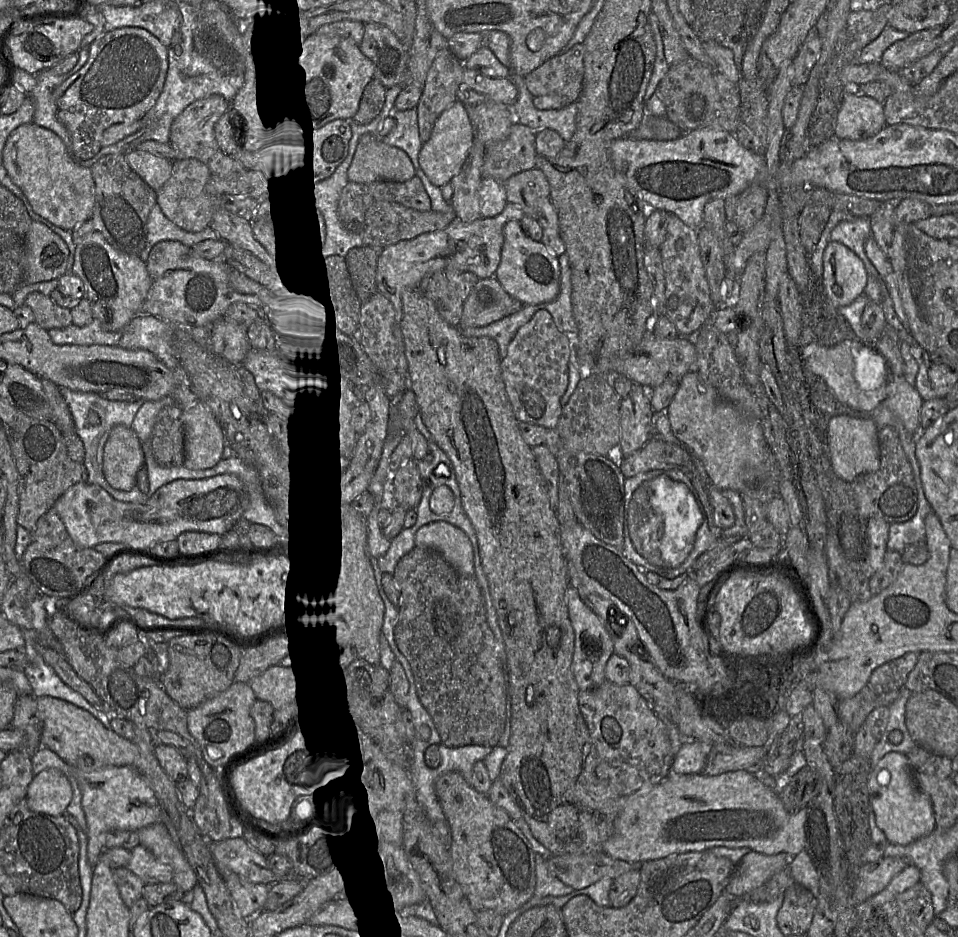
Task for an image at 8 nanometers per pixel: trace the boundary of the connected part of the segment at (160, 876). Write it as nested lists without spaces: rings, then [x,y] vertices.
[[[140,844],[131,850],[131,859],[126,868],[137,875],[145,885],[173,881],[171,866],[159,861]]]

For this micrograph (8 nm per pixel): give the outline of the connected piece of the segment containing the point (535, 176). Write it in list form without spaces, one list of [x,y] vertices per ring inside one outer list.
[[[538,168],[522,171],[511,176],[504,182],[504,189],[508,203],[515,204],[520,207],[526,215],[534,218],[536,218],[537,201],[542,198],[549,198],[550,196],[549,182],[543,171]]]

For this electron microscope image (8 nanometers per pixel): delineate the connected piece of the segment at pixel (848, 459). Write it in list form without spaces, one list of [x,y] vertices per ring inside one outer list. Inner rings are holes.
[[[844,415],[834,417],[828,425],[828,439],[833,469],[843,480],[852,483],[858,476],[879,469],[878,427],[873,420]]]

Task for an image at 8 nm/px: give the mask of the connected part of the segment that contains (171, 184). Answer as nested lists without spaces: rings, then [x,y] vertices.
[[[197,159],[175,160],[172,163],[172,171],[165,184],[156,190],[156,205],[163,214],[176,226],[190,233],[201,232],[208,228],[214,213],[218,209],[225,209],[234,215],[250,222],[257,215],[258,203],[250,197],[235,197],[232,195],[210,196],[205,191],[205,185],[211,177],[207,165]]]

